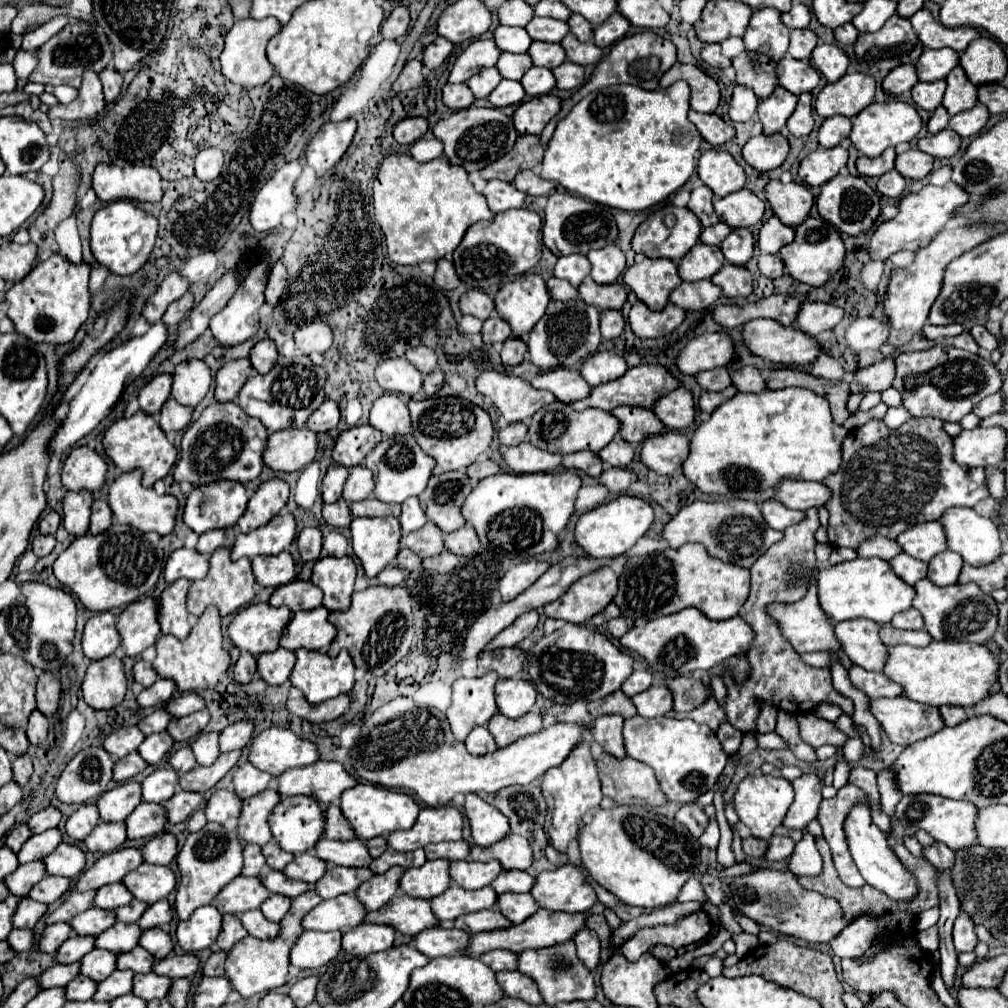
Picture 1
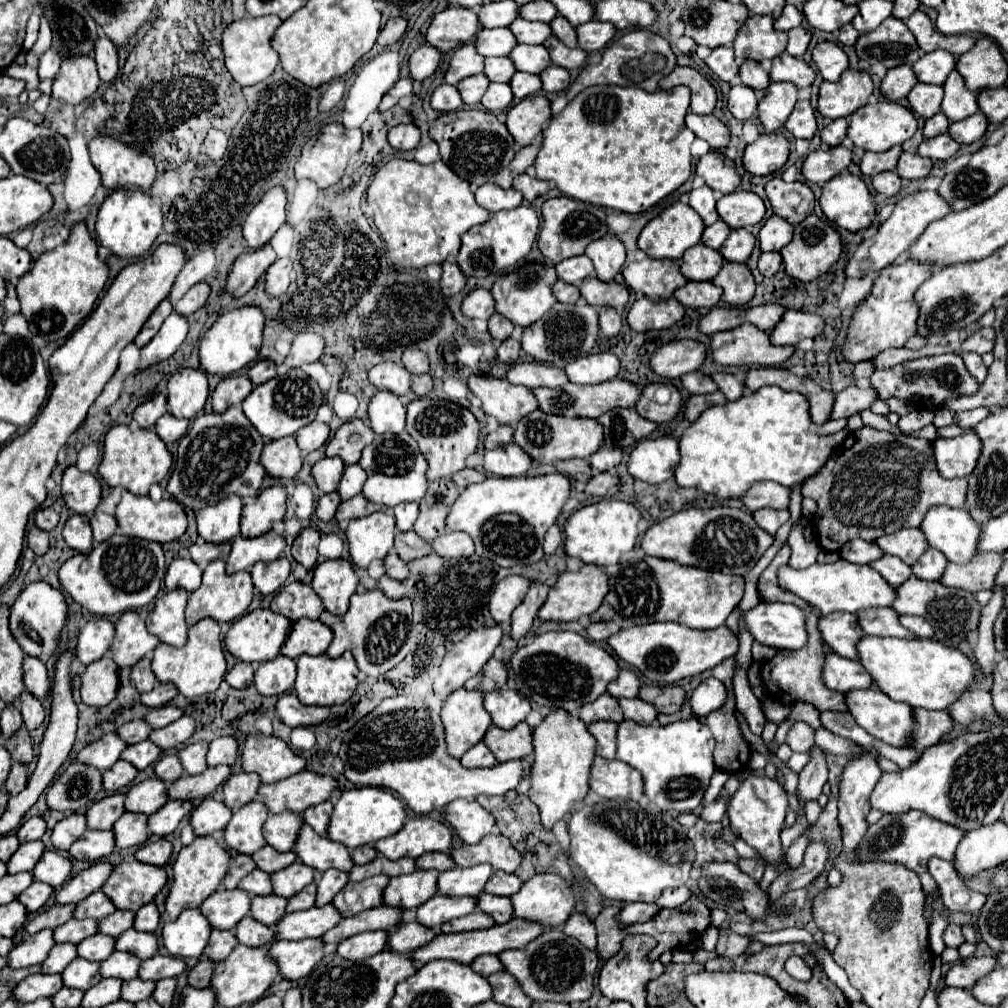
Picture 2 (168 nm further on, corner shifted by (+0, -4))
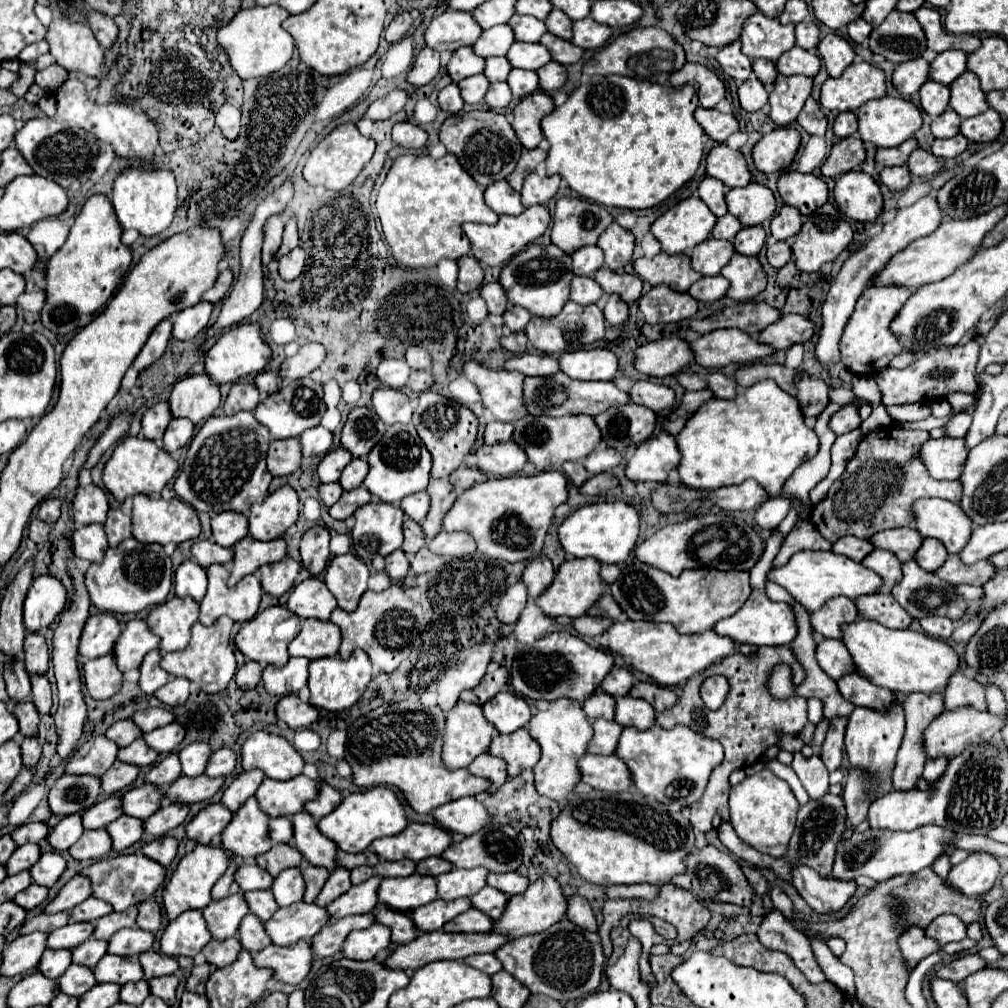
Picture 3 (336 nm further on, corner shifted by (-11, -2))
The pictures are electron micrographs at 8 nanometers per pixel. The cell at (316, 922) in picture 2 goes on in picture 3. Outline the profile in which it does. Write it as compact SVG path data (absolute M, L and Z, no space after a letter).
M297 902L287 908L279 908L265 930L271 936L273 944L289 946L297 940L311 940L323 926L329 924L329 914L325 908L315 904Z

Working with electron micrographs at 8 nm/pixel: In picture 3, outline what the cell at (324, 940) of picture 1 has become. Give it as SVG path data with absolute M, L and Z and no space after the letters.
M301 940L287 948L267 946L255 954L255 966L265 966L275 970L275 978L285 984L301 984L309 974L313 964L311 942Z

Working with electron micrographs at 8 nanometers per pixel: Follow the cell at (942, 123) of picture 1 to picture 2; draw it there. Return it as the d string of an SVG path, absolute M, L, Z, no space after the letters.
M938 112L938 114L934 114L932 118L928 118L928 120L924 122L922 134L924 134L924 138L940 136L940 134L944 134L944 132L948 130L948 124L950 124L950 120L948 120L942 112Z

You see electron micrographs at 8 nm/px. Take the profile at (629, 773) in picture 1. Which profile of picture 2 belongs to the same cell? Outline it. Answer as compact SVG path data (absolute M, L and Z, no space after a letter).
M596 756L590 770L590 790L602 798L640 800L644 794L642 776L620 760Z

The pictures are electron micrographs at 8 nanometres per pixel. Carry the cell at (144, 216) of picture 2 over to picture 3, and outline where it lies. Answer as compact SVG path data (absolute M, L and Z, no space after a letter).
M151 166L129 168L123 174L119 174L115 180L111 204L115 208L117 220L121 222L123 230L135 228L141 236L147 236L147 238L157 236L169 228L169 224L175 216L175 208L177 208L175 176L167 168L163 168L163 170L157 170Z

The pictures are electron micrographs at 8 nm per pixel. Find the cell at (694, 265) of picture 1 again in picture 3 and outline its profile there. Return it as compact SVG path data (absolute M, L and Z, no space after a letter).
M707 238L691 252L693 270L701 276L717 276L723 266L731 260L735 254L735 248L731 242L721 242L717 238Z

